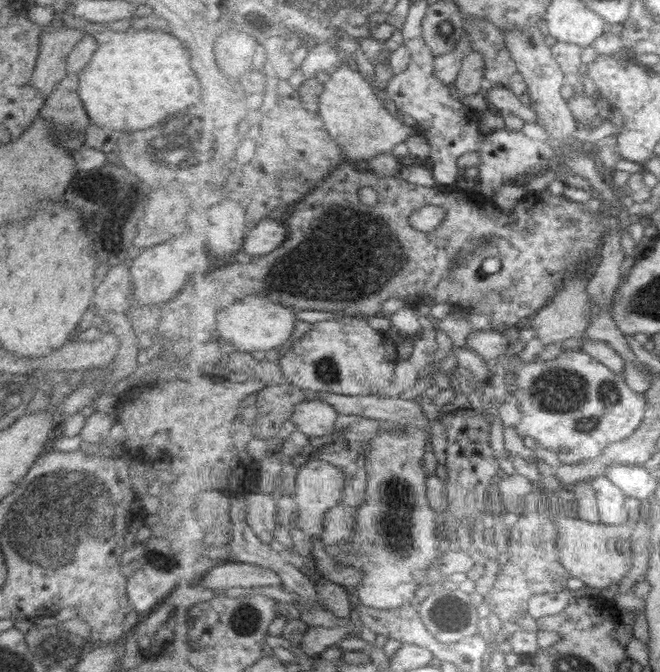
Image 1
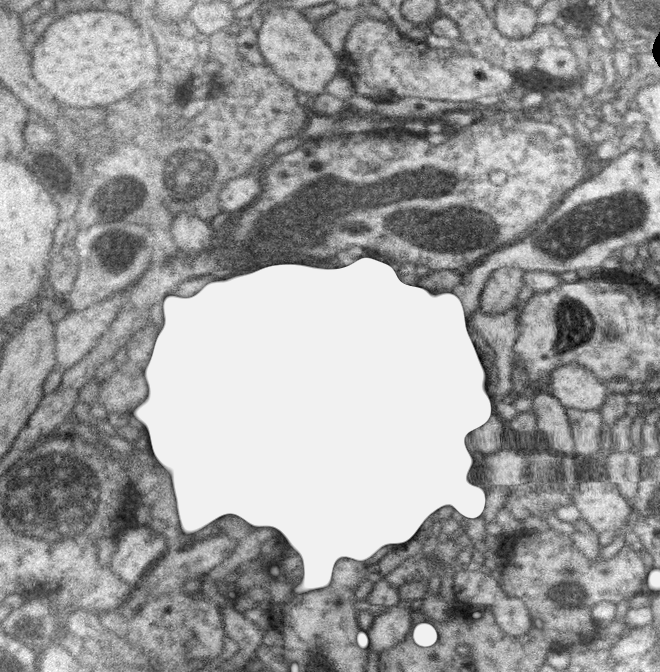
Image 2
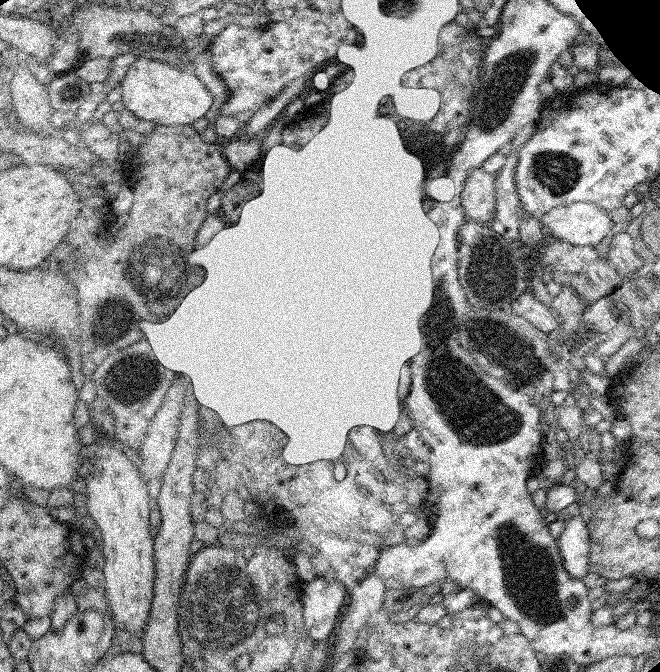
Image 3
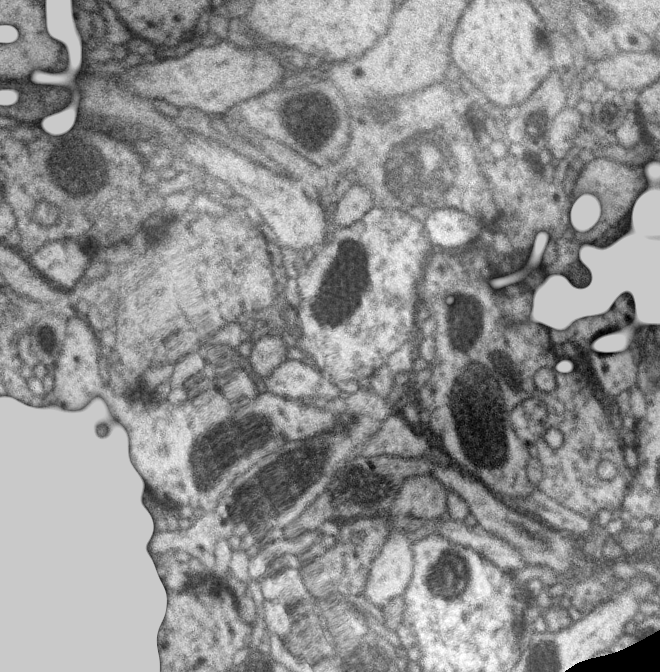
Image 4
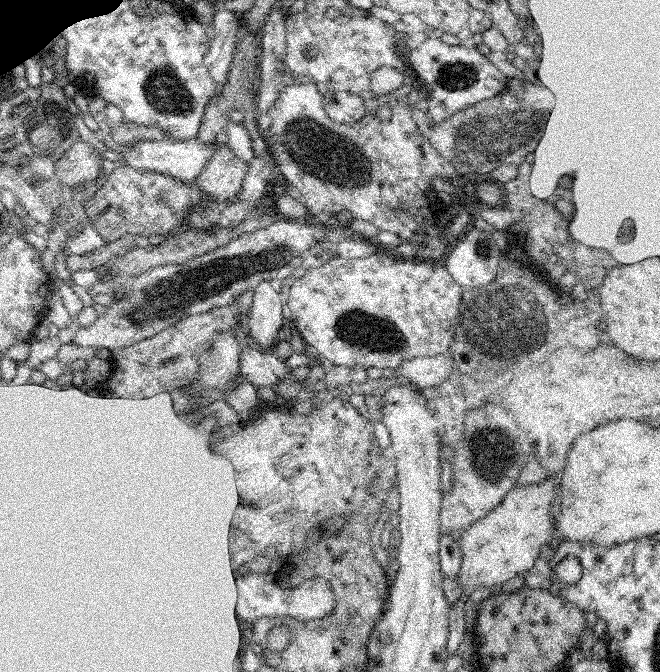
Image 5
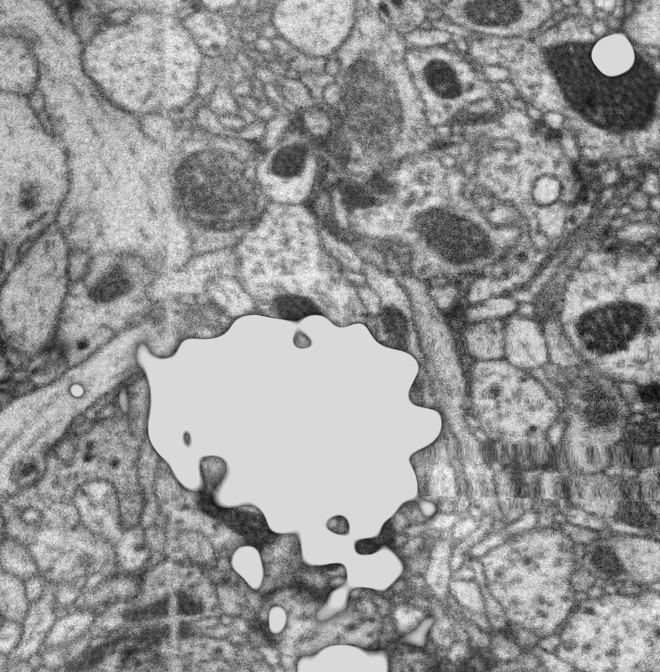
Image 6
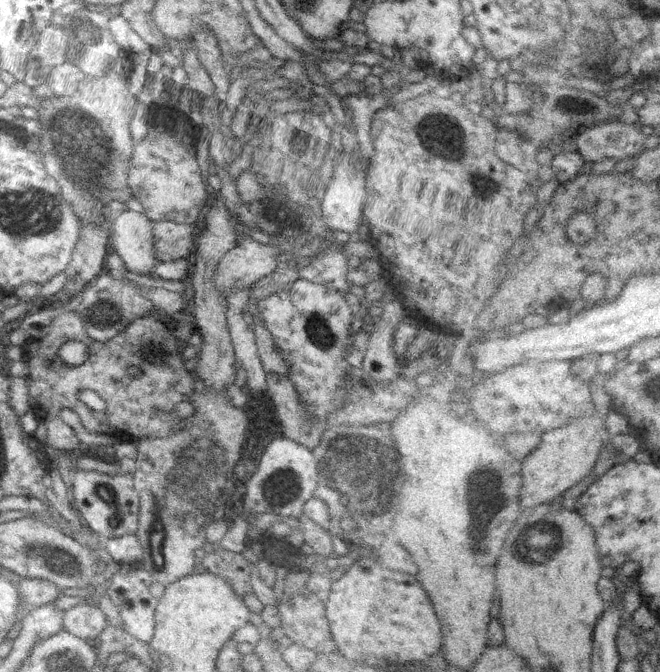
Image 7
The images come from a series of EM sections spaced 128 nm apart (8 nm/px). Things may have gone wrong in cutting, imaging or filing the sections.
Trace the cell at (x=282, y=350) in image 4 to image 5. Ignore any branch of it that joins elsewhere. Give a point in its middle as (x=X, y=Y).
(x=262, y=369)

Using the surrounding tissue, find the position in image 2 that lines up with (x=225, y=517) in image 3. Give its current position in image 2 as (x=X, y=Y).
(x=106, y=423)

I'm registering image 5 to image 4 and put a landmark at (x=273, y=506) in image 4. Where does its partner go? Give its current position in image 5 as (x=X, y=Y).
(x=144, y=290)

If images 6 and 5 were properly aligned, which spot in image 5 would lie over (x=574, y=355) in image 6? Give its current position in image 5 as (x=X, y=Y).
(x=159, y=123)

